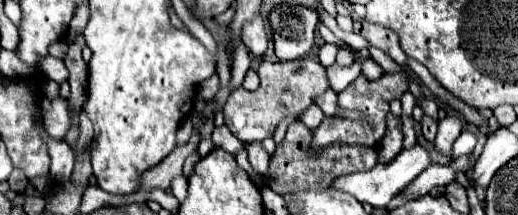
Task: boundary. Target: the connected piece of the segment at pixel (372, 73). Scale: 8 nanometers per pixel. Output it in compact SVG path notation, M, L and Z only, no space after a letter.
M368 58L362 63L361 74L369 80L376 80L383 73L383 69L372 58Z

